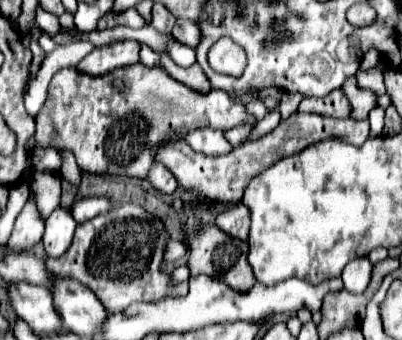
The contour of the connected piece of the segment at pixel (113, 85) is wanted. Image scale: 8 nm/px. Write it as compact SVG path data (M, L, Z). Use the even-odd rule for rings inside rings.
M142 62L126 68L116 68L104 76L86 76L74 68L62 68L48 88L48 100L44 110L36 120L35 147L68 148L76 152L76 160L82 170L98 174L124 174L132 178L146 178L150 166L154 164L156 148L170 138L184 138L192 128L216 128L230 130L238 124L256 126L256 118L246 114L246 108L238 102L232 102L224 90L210 90L208 94L198 94L180 82L172 80L160 66L148 68ZM128 118L136 118L130 122Z

